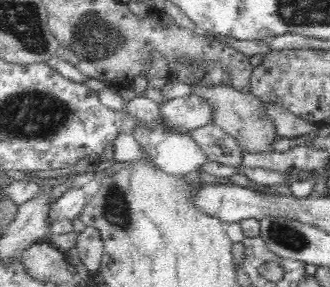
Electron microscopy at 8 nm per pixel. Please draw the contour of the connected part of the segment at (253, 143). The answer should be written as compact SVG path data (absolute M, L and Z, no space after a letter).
M199 78L196 82L196 95L206 98L209 103L217 110L213 124L218 125L224 132L228 133L238 141L240 147L244 152L248 153L272 153L278 151L277 143L281 142L280 137L277 135L277 128L274 121L268 116L267 108L264 107L266 104L260 98L257 98L251 93L240 93L236 91L226 80L216 80L216 84L211 87L203 86L199 83Z

